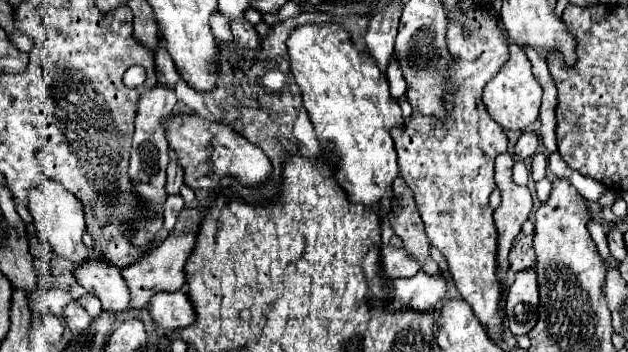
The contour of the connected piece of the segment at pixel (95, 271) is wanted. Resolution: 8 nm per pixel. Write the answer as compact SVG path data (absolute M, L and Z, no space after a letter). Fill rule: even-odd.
M92 260L82 268L76 268L74 274L90 294L100 298L104 310L110 310L114 314L122 314L128 310L130 294L118 268L106 266L100 260Z

